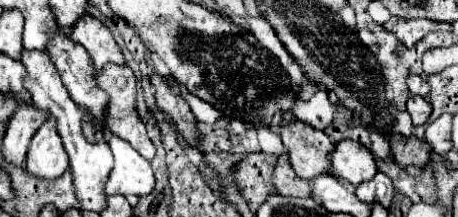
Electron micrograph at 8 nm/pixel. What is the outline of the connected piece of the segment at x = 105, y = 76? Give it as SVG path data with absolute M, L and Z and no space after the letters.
M107 64L103 70L97 72L97 84L103 88L109 96L109 108L107 108L107 130L123 140L127 140L145 160L151 160L155 156L155 146L147 136L147 130L135 110L137 102L137 88L135 88L135 74L129 66L115 66Z

